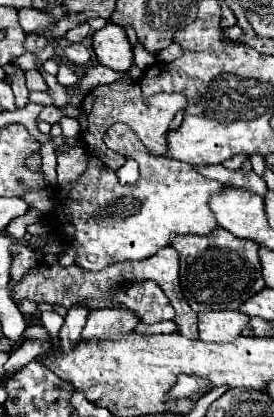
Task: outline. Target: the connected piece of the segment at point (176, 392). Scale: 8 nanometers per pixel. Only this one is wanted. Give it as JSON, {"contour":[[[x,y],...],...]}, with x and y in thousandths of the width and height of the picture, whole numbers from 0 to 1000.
{"contour":[[[657,902],[642,921],[620,935],[620,954],[730,954],[752,940],[774,935],[774,916],[759,906],[715,906],[715,902]]]}

